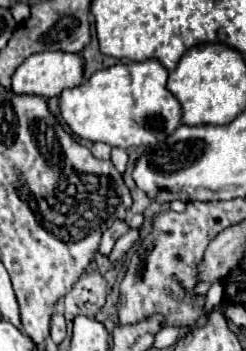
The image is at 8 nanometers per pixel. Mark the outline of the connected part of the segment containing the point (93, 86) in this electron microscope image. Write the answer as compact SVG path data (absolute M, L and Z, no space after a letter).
M159 60L115 64L95 72L85 84L59 94L59 112L65 124L83 140L105 142L117 148L153 146L181 126L181 104L167 90L169 72Z

